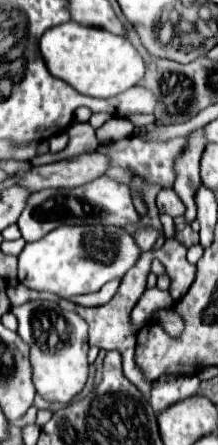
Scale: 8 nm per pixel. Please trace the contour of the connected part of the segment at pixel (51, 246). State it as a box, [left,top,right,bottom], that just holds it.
[19,225,141,297]

